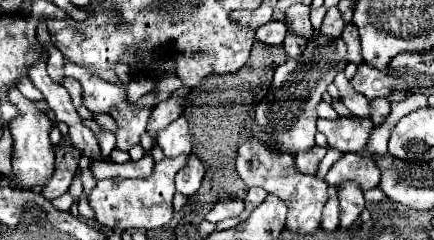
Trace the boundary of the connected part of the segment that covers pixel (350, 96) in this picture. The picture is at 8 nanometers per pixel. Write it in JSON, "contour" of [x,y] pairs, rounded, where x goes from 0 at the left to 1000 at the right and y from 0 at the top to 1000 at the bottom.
{"contour":[[[790,296],[781,300],[767,342],[779,367],[788,425],[806,458],[811,479],[825,488],[853,488],[853,417],[820,383]]]}

